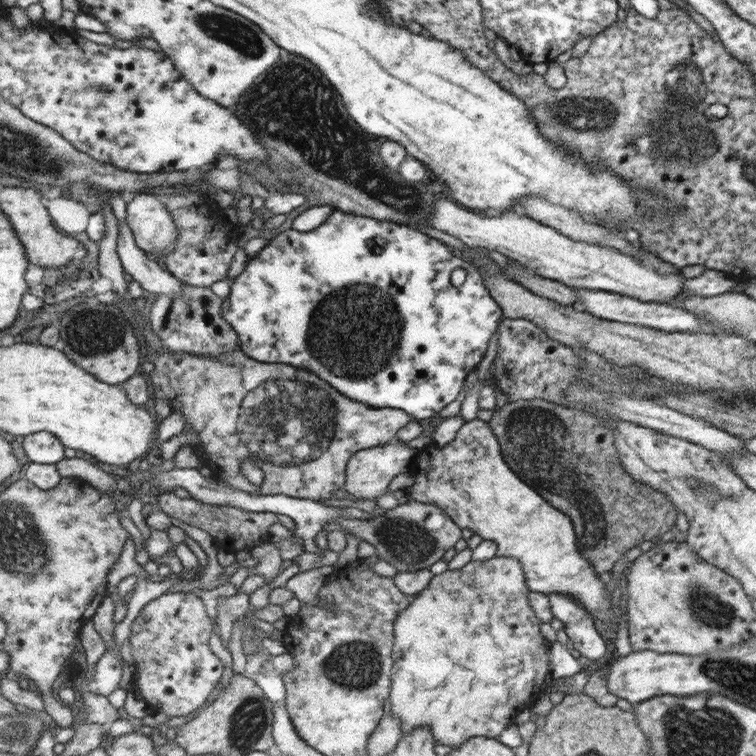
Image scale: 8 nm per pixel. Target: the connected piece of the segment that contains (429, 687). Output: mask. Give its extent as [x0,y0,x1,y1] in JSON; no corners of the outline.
[389,556,549,750]

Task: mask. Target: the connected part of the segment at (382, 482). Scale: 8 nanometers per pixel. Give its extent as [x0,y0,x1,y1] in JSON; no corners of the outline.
[345,440,418,500]

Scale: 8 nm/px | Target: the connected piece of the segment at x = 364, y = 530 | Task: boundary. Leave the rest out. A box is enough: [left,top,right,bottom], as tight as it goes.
[330,500,461,572]

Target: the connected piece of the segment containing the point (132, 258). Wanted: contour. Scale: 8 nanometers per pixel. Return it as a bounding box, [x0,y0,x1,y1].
[118,220,184,297]

